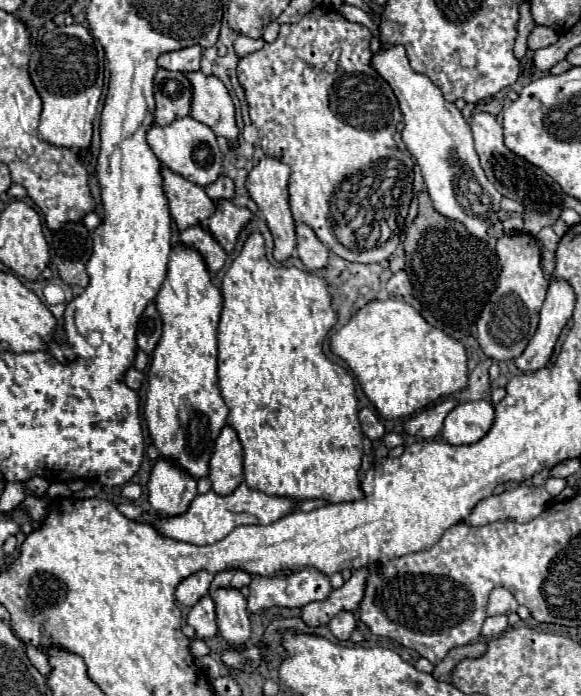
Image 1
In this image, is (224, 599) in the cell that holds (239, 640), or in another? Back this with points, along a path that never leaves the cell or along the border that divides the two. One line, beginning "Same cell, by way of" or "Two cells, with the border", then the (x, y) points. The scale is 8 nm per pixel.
Same cell, by way of (222, 618)

